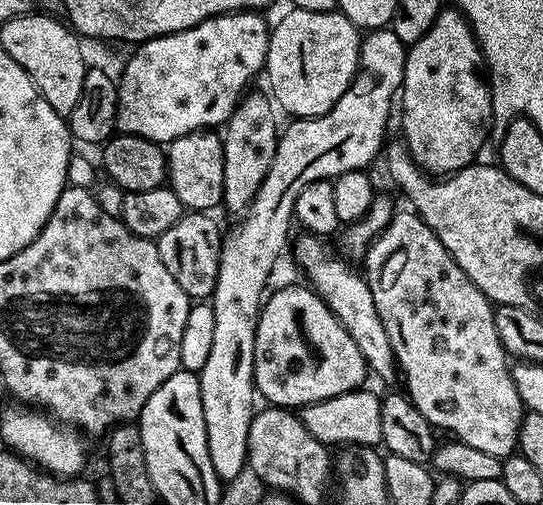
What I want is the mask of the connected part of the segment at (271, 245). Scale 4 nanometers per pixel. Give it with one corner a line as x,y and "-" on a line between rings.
386,27
383,29
375,29
366,32
361,38
361,68
357,70
357,77
349,84
347,91
343,91
343,99
339,99
339,103
335,103
335,107
331,107
331,111
327,111
322,117
307,117
304,119
293,119
288,123
289,126
280,130
277,138
277,150
275,151
275,159
271,163
271,167
267,171
267,175
263,179
263,183
259,187
259,191
255,195
255,199
245,210
240,218
241,225
237,225
233,230
226,232
221,239
221,262
219,263
219,275
217,282
213,288
211,304
215,311
215,343
211,343
211,355
207,355
207,363
203,363
200,371
201,379
201,398
203,399
203,423
207,427
207,451
211,451
211,467
215,467
218,477
222,482
229,483
233,481
242,472
247,469
247,431
251,429
251,419
255,412
255,404
253,405
253,397
255,398
255,390
253,387
253,364
255,363
255,331
257,330
257,314
263,304
263,294
266,292
265,284
269,281
269,276
273,273
273,268
277,265
277,260
281,257
281,252
286,252
287,246
290,244
291,236
289,237
289,221
294,220
293,204
299,195
299,191
303,191
303,187
307,187
307,183
315,183
316,181
328,181
339,175
343,175
347,171
355,171
356,169
368,170
369,164
373,160
378,160
379,154
382,152
385,141
385,128
389,125
389,112
394,112
395,98
398,96
401,80
405,74
405,54
407,46
401,42
399,35
393,33
392,28

